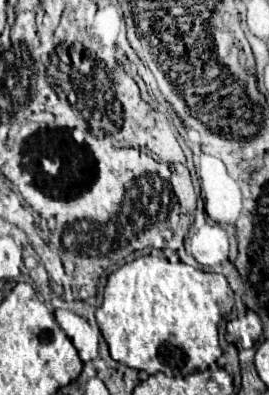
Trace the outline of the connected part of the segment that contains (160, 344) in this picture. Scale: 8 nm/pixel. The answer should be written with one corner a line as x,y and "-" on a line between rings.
154,249
149,255
120,266
108,276
104,302
96,310
96,322
110,348
110,356
120,364
146,370
148,374
162,372
166,376
188,376
190,372
210,368
222,354
218,334
220,320
234,304
226,278
222,274
196,270
182,262
168,262
159,249

